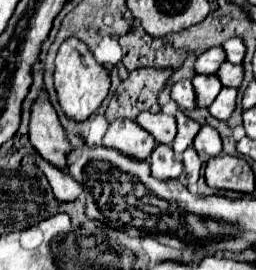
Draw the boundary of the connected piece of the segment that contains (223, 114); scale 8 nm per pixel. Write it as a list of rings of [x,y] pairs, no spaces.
[[[222,88],[220,94],[216,96],[216,100],[208,106],[210,114],[214,118],[228,120],[236,108],[236,96],[238,96],[238,88]]]

